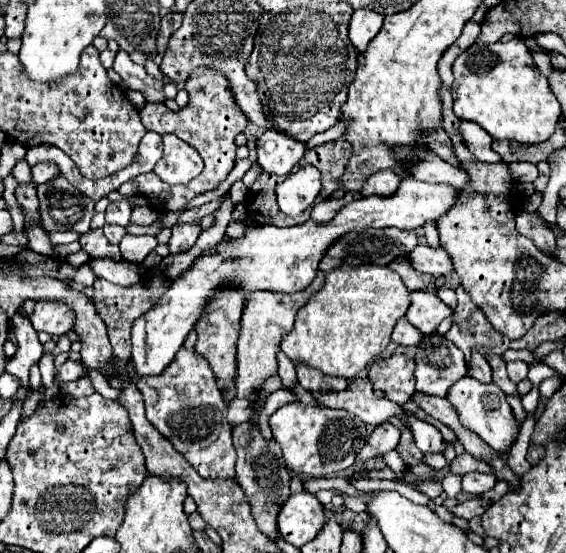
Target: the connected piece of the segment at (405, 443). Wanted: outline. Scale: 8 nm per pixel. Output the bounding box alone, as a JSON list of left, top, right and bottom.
[390,418,424,466]

